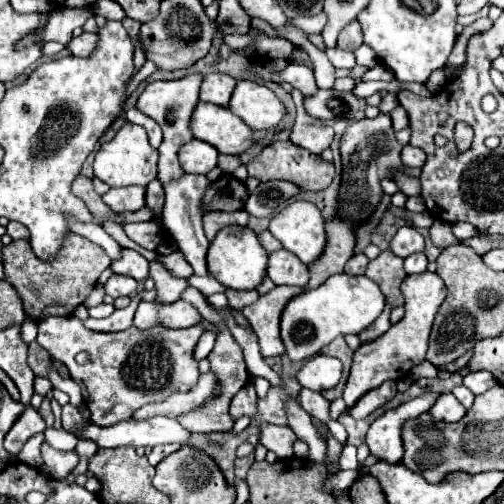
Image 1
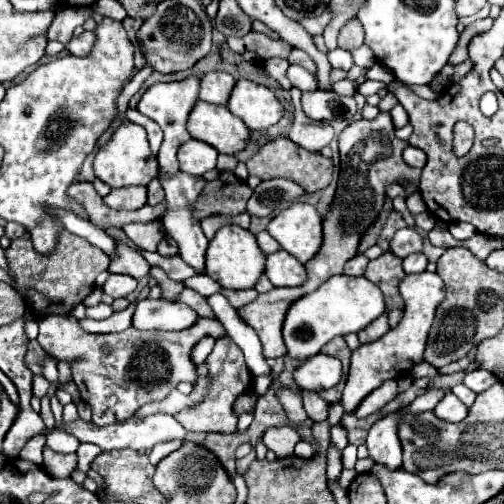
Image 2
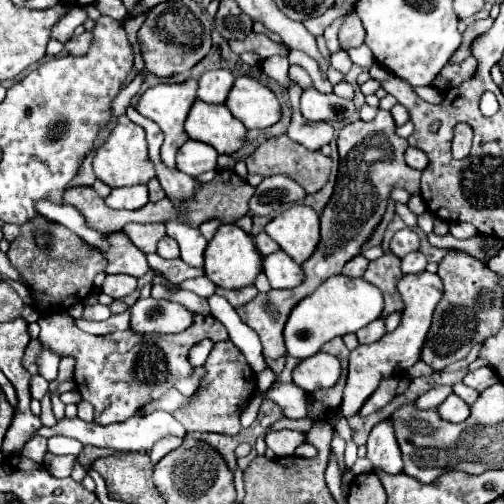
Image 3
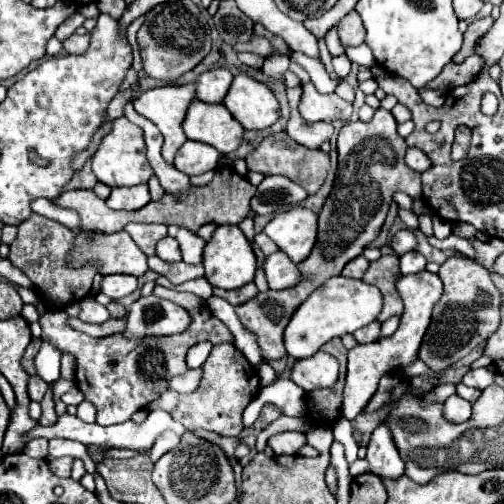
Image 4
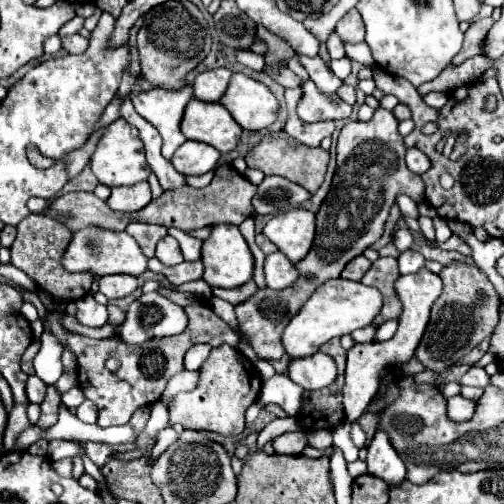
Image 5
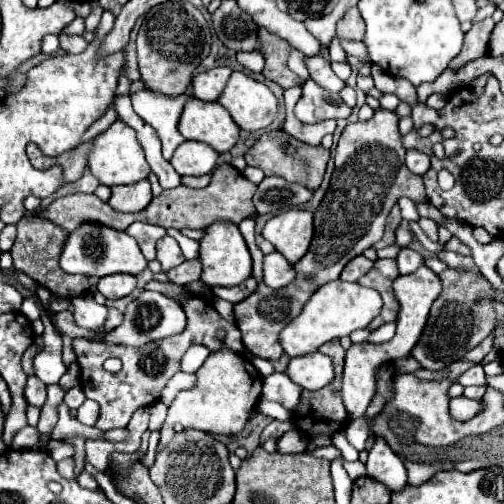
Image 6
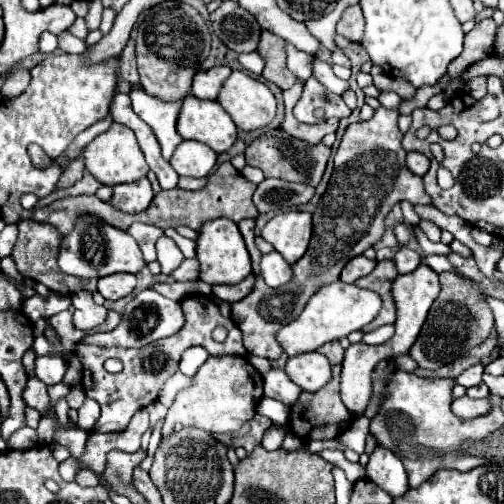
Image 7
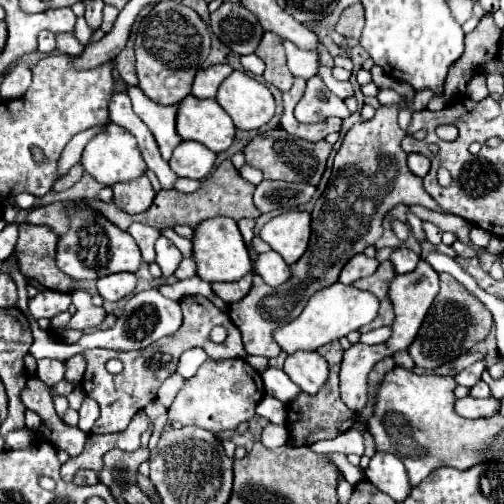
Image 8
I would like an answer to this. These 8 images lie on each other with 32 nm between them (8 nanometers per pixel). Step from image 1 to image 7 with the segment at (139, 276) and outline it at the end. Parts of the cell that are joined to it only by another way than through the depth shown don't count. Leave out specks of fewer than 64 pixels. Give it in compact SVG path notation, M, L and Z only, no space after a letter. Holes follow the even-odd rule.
M82 216L76 220L74 230L68 236L64 236L64 240L62 240L58 266L62 272L72 274L72 276L102 278L102 276L116 274L116 272L138 274L146 266L146 262L142 258L142 252L140 252L136 240L128 232L118 230L98 218Z

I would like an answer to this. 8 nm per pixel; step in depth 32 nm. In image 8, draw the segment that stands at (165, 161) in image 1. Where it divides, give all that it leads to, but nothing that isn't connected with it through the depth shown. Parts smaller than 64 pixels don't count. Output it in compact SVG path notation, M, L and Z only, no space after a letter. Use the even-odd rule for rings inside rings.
M130 86L128 88L128 96L132 100L134 112L140 116L140 120L152 130L158 146L160 146L160 154L164 160L170 160L174 148L182 142L182 138L176 132L176 112L178 112L178 104L156 104L154 100L148 100L148 96L144 96L140 92L140 88Z

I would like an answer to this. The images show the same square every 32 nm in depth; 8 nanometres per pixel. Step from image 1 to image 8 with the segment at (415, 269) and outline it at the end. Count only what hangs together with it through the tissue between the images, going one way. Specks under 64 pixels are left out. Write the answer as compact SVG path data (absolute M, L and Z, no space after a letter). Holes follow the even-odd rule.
M400 246L400 248L396 248L396 250L392 252L390 262L394 264L394 270L396 270L398 274L408 274L408 272L412 272L412 270L416 268L416 264L420 262L420 256L418 256L416 252L408 250L406 246Z

